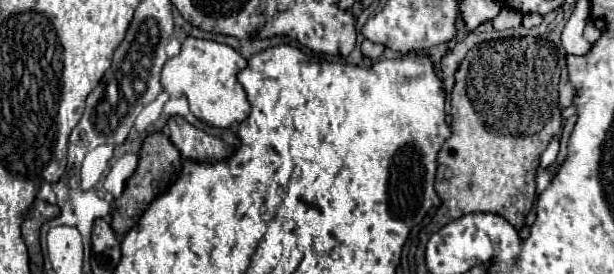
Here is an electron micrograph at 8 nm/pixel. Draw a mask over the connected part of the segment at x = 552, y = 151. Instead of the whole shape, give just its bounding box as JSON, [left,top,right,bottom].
[540,140,558,168]

